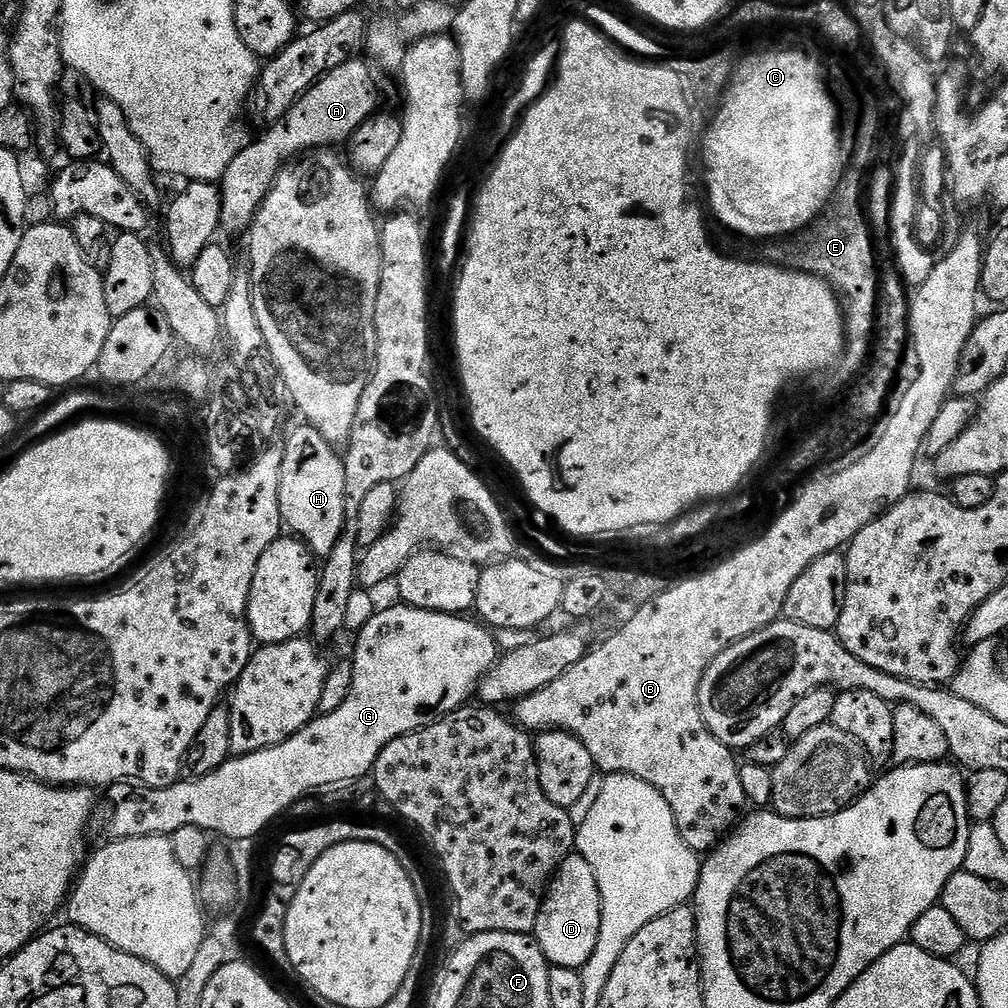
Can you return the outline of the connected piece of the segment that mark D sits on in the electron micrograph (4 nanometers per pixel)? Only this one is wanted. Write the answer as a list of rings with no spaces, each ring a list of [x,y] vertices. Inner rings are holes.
[[[578,854],[567,856],[548,886],[548,895],[544,897],[538,914],[534,939],[549,965],[580,970],[590,954],[594,954],[594,946],[598,946],[598,930],[601,926],[602,902],[598,878],[594,876],[594,870],[586,858]]]

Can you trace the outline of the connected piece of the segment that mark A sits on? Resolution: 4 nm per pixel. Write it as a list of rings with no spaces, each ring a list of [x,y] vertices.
[[[360,59],[347,60],[342,62],[342,66],[330,70],[309,92],[305,92],[296,101],[295,106],[283,118],[264,130],[268,132],[245,144],[243,150],[234,158],[234,162],[226,166],[226,174],[218,181],[222,198],[221,229],[248,229],[260,208],[260,203],[266,198],[284,165],[291,164],[301,154],[313,150],[347,145],[358,126],[362,126],[362,122],[376,115],[381,107],[380,84],[372,73],[373,65],[368,65]]]

